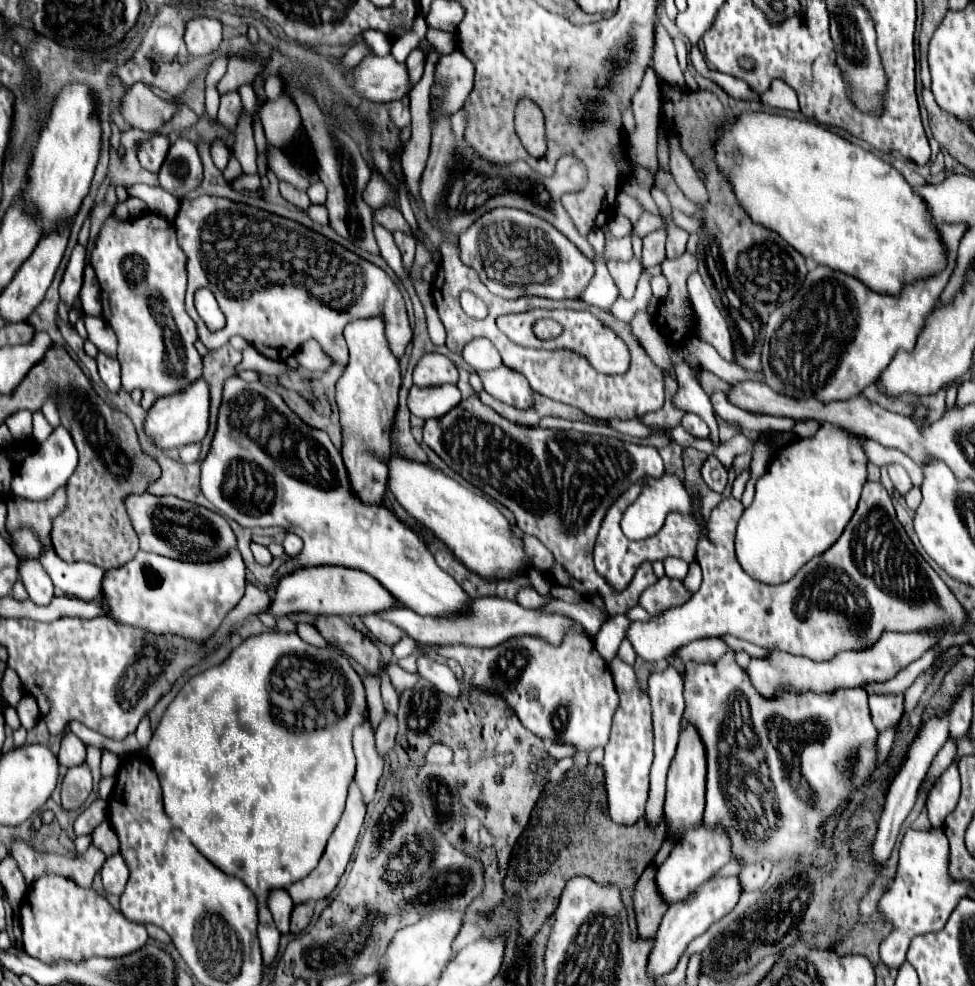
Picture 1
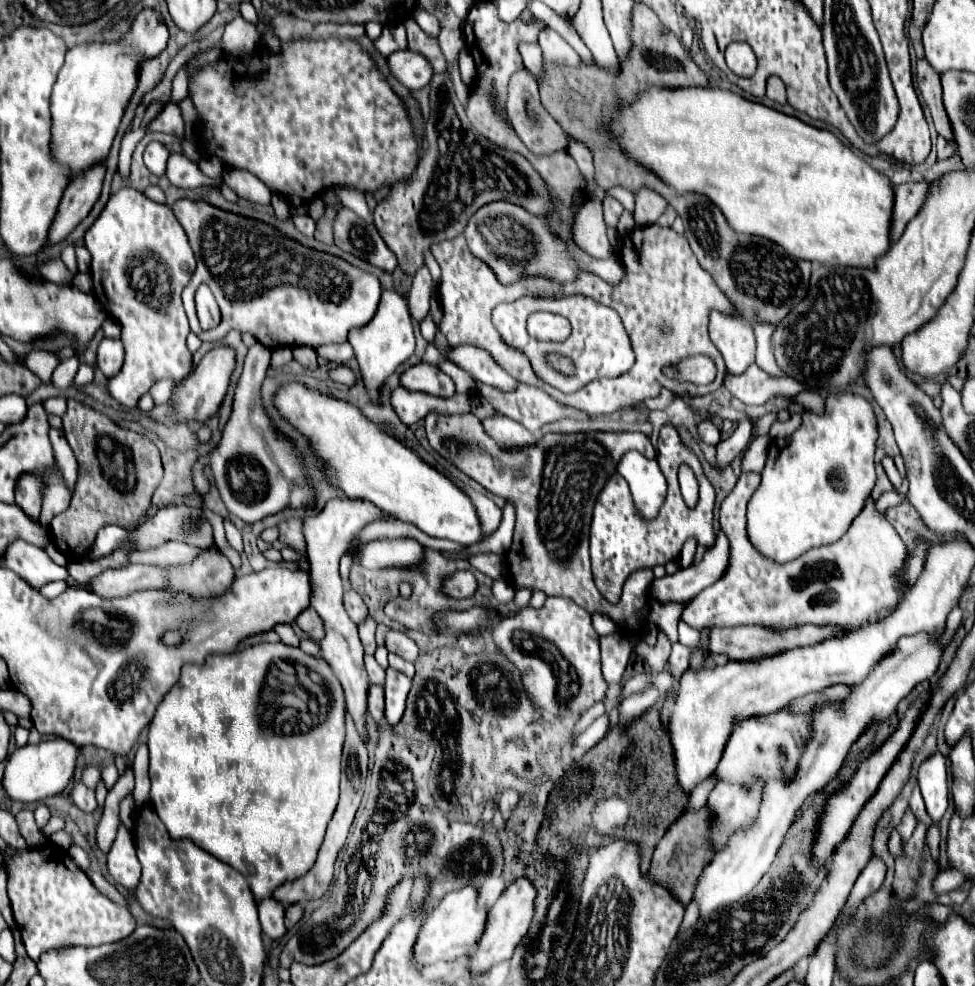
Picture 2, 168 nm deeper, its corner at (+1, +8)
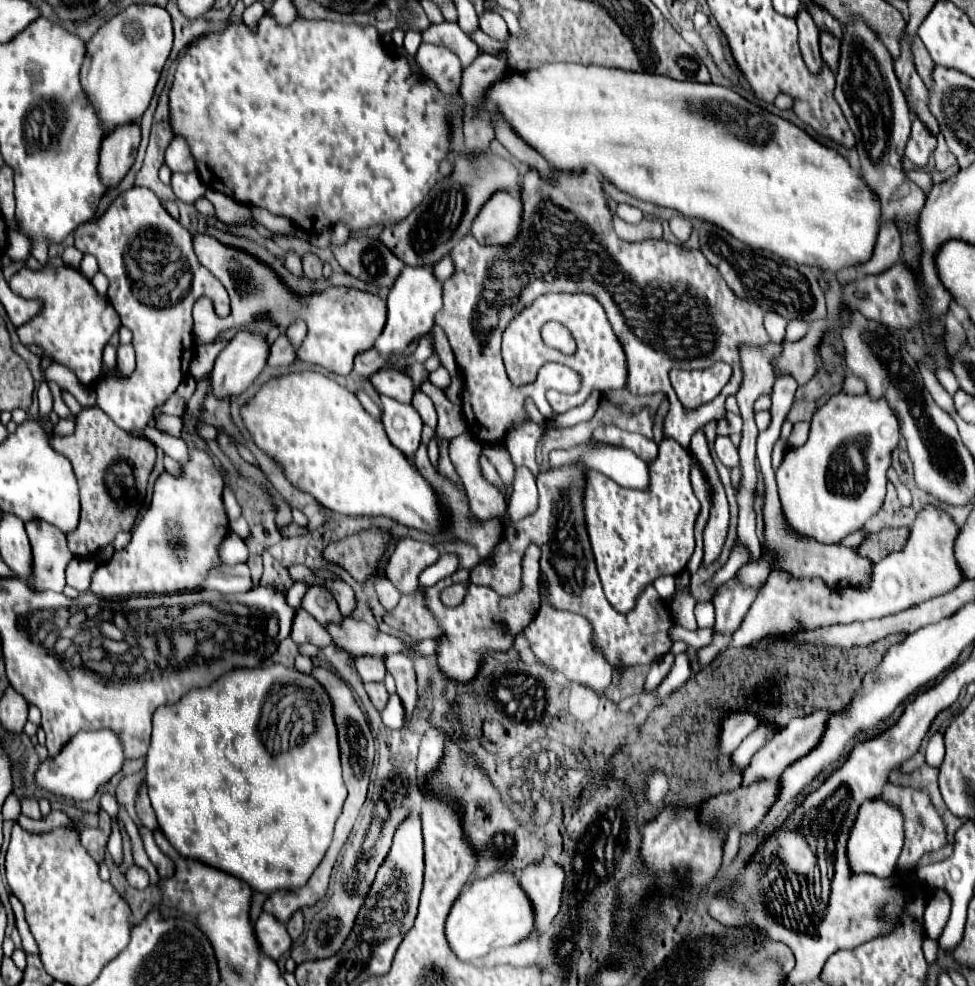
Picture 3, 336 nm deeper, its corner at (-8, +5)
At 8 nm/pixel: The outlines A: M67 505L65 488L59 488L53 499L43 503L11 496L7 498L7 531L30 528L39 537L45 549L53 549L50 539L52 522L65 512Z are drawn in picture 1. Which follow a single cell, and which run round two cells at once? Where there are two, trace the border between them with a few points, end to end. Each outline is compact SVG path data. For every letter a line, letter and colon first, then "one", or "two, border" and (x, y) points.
A: one

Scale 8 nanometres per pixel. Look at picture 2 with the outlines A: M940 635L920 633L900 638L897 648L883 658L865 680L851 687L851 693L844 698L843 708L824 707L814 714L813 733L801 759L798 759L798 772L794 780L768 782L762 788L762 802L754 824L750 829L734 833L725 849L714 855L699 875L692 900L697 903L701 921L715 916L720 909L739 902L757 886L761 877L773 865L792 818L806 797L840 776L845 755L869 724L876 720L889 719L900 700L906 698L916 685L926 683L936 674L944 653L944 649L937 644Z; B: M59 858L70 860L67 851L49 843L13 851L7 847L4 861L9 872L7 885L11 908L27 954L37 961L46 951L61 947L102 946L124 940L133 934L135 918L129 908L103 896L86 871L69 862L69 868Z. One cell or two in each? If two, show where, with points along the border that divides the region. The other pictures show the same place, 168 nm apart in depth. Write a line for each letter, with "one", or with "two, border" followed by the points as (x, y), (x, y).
A: one
B: one

